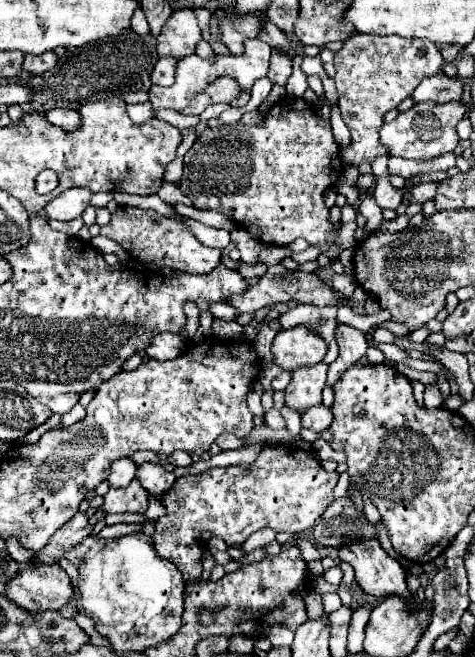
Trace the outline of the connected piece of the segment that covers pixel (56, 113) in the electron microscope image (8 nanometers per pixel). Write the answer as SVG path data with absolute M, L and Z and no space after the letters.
M55 108L47 112L47 120L53 126L59 126L67 132L73 132L81 126L81 114L77 110L63 110L63 108Z

